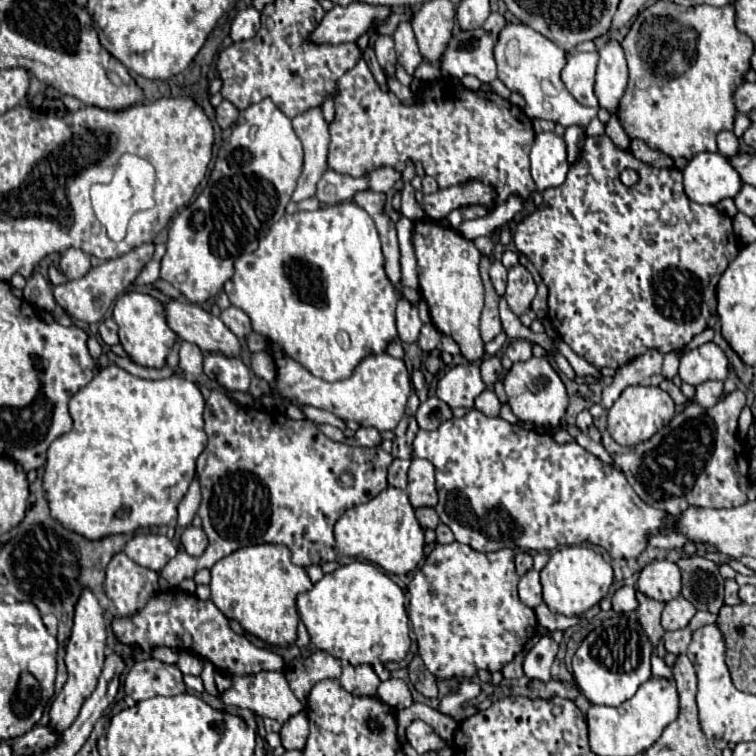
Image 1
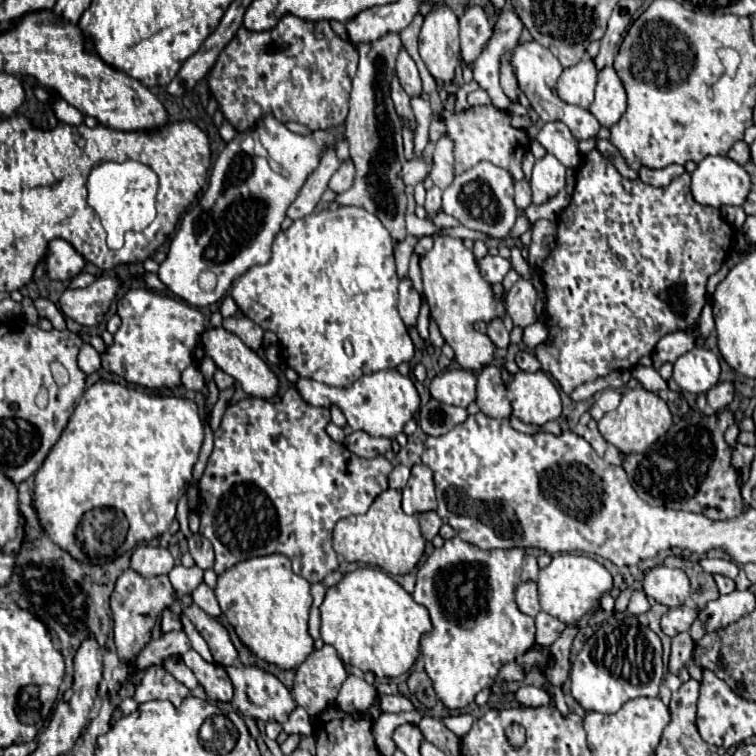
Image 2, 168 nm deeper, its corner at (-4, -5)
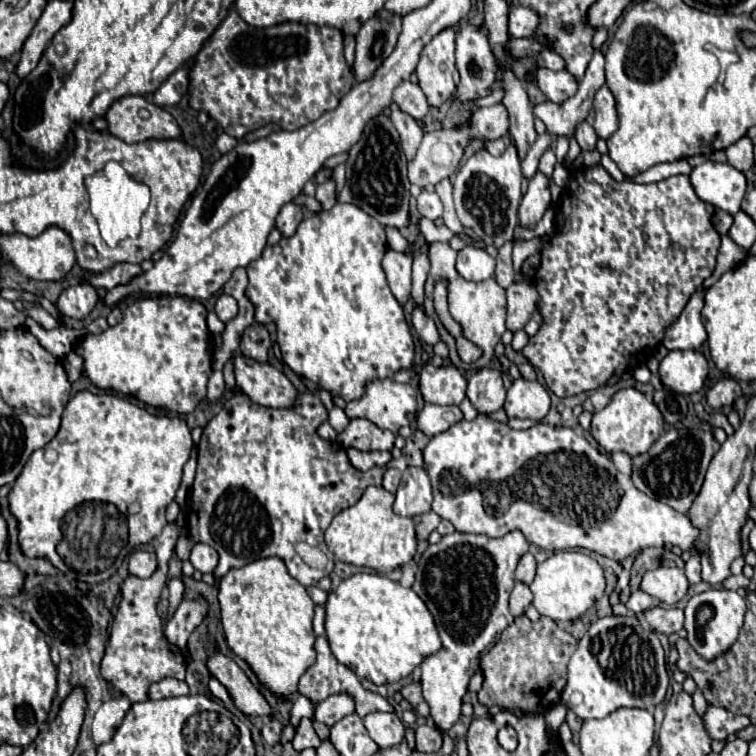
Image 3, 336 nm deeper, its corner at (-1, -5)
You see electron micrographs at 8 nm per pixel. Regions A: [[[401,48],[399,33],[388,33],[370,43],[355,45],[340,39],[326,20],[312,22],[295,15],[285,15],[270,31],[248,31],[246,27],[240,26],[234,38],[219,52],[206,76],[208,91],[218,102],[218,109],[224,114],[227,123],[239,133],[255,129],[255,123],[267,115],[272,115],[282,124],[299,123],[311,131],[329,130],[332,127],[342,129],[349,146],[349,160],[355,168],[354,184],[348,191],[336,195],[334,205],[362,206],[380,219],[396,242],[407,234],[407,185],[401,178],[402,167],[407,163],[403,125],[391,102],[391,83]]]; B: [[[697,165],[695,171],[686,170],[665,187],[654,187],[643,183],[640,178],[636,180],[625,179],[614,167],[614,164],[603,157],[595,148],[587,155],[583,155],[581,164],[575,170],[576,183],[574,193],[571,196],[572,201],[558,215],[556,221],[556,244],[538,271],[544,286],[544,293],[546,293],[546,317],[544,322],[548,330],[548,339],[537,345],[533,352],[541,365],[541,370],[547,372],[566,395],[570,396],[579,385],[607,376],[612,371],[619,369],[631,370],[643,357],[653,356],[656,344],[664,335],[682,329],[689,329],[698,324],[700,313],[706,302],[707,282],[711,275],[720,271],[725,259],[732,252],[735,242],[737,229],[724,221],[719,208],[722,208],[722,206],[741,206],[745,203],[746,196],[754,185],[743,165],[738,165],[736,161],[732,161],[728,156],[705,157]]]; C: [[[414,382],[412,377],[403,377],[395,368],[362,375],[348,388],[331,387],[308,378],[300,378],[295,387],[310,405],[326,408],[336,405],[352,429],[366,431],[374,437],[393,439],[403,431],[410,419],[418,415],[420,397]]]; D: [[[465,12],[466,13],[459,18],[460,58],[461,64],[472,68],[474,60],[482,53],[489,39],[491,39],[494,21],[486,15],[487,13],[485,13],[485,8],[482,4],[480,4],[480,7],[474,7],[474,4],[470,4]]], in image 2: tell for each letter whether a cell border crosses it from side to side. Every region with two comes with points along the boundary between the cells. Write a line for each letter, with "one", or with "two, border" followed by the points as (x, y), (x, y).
A: two, border (355, 45), (358, 61), (351, 81), (348, 112), (342, 123), (342, 128)
B: two, border (691, 172), (691, 195), (701, 204), (718, 208)
C: one
D: one

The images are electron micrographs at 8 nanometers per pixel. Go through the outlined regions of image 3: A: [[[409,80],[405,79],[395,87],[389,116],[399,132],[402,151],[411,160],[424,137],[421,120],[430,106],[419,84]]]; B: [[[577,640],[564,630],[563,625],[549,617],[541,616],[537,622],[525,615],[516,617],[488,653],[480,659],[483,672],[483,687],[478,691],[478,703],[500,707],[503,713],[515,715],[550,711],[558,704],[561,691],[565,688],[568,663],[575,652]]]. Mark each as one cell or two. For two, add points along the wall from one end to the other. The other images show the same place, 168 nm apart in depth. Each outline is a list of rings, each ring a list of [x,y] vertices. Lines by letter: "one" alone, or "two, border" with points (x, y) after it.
A: two, border (392, 102), (406, 112), (420, 121)
B: one

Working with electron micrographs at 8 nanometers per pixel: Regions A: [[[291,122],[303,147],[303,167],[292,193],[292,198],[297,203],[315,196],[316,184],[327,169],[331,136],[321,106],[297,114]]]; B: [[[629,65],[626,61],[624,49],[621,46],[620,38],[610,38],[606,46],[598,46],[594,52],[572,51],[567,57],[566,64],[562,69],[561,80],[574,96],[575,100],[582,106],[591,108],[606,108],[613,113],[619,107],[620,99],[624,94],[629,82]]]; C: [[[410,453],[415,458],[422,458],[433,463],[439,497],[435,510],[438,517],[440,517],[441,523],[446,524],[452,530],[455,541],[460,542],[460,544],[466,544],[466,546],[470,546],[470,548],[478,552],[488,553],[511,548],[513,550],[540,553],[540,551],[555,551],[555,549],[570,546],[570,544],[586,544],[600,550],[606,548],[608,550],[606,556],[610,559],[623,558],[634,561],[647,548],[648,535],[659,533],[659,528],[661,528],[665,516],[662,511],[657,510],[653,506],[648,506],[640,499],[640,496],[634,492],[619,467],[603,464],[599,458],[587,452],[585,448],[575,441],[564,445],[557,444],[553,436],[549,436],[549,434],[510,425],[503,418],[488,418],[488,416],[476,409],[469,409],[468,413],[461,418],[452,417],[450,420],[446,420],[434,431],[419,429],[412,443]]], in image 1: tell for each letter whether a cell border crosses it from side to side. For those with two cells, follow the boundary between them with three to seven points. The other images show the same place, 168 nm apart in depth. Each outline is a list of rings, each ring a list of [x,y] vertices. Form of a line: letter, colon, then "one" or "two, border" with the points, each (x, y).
A: one
B: two, border (597, 50), (598, 60), (593, 87), (599, 106)
C: one

